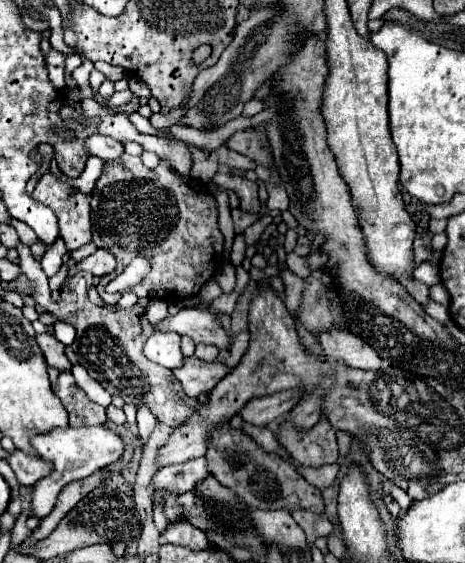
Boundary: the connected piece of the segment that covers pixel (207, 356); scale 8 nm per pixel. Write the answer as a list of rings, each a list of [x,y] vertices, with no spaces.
[[[199,343],[197,349],[195,349],[195,355],[199,359],[203,359],[203,361],[215,361],[217,355],[219,355],[219,349],[215,345],[203,345],[203,343]]]

